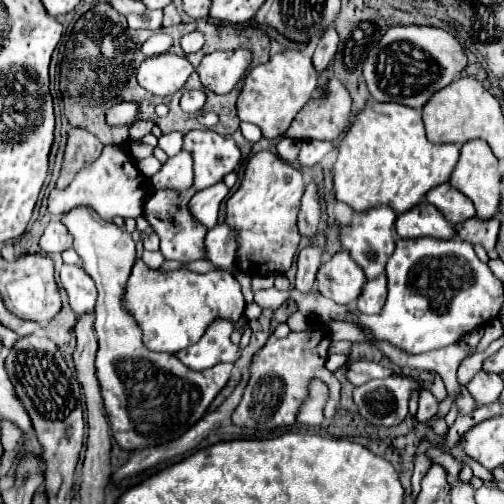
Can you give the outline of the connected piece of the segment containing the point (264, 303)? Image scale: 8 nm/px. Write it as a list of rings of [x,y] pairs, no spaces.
[[[271,287],[271,289],[257,291],[257,293],[255,293],[255,303],[261,305],[261,307],[265,307],[265,309],[275,311],[275,309],[279,309],[279,307],[287,301],[287,297],[289,297],[289,293],[277,291],[275,287]]]

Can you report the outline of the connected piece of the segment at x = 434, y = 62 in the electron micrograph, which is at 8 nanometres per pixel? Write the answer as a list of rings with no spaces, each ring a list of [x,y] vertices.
[[[391,27],[367,55],[363,77],[371,97],[381,103],[401,103],[413,109],[423,109],[433,93],[447,87],[467,67],[467,55],[461,43],[445,29],[437,27]]]

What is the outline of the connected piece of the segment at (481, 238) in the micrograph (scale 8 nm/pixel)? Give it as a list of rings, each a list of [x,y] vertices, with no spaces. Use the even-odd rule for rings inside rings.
[[[477,217],[467,219],[459,225],[455,225],[457,237],[463,241],[469,241],[473,245],[483,245],[487,251],[495,249],[497,243],[497,233],[499,233],[499,221],[497,217],[491,217],[487,221],[479,221]]]

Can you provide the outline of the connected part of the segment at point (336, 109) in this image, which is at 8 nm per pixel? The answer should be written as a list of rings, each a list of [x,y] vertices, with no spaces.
[[[331,77],[327,97],[319,99],[319,103],[309,101],[297,113],[285,135],[299,141],[313,139],[331,141],[351,125],[349,119],[351,119],[351,97],[343,83],[337,77]]]

